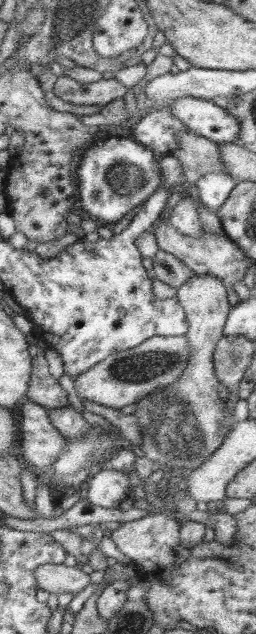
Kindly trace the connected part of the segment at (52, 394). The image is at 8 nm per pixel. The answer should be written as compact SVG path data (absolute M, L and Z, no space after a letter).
M41 350L32 357L32 362L33 375L30 377L26 399L46 407L48 410L69 407L69 394L59 384L59 380L55 380L49 372L47 360Z

